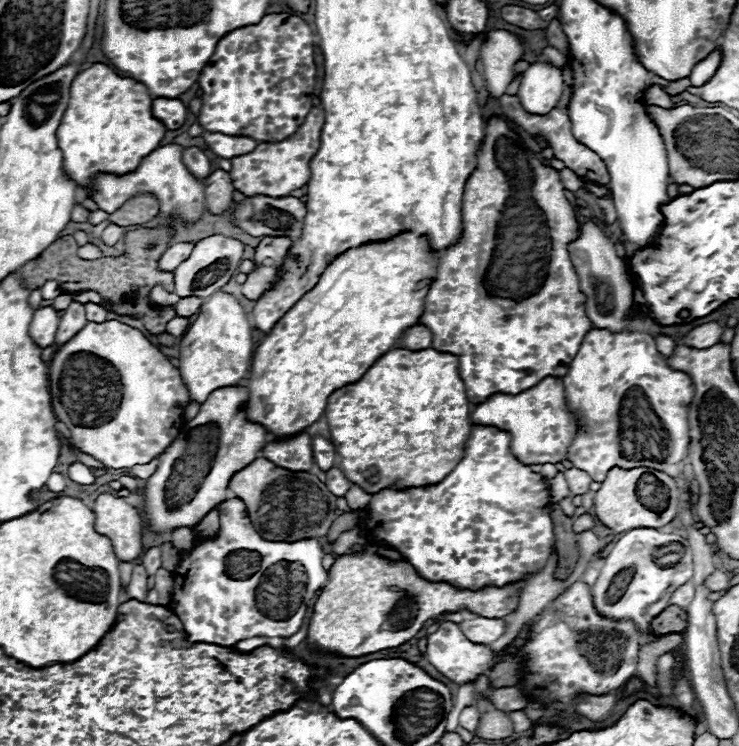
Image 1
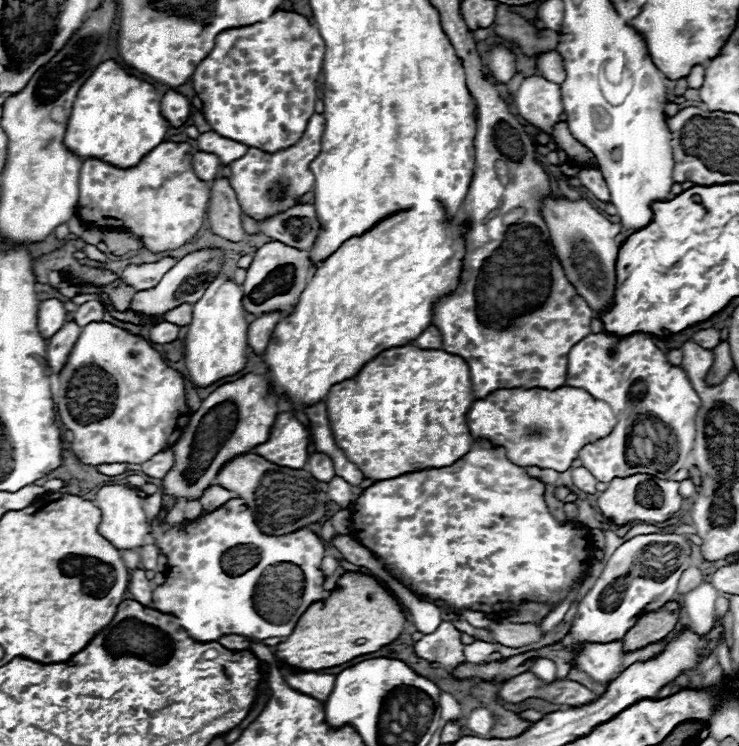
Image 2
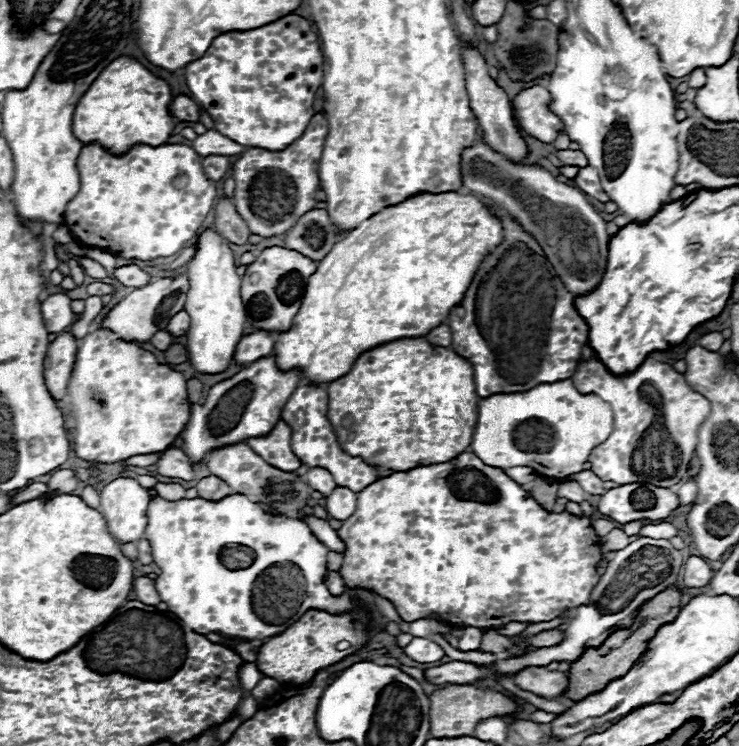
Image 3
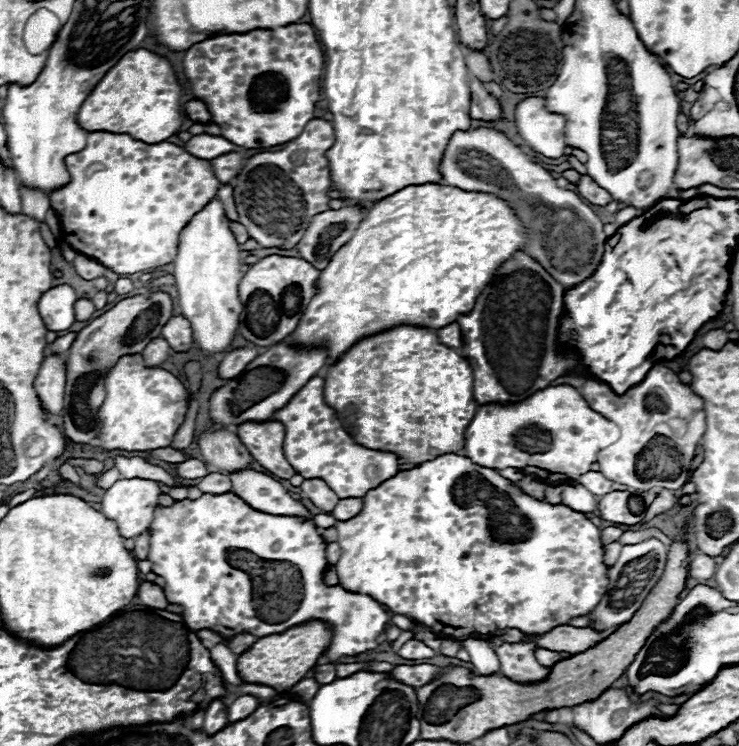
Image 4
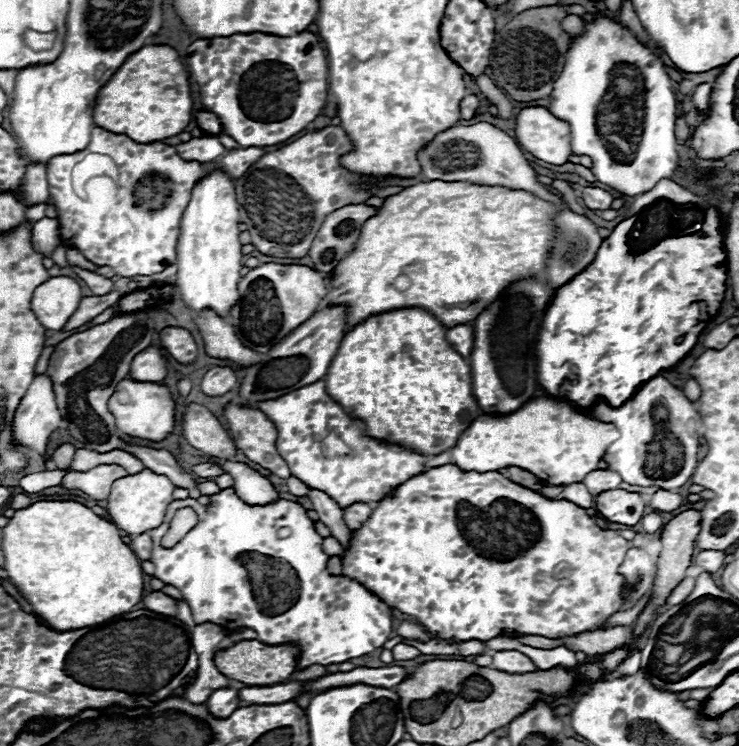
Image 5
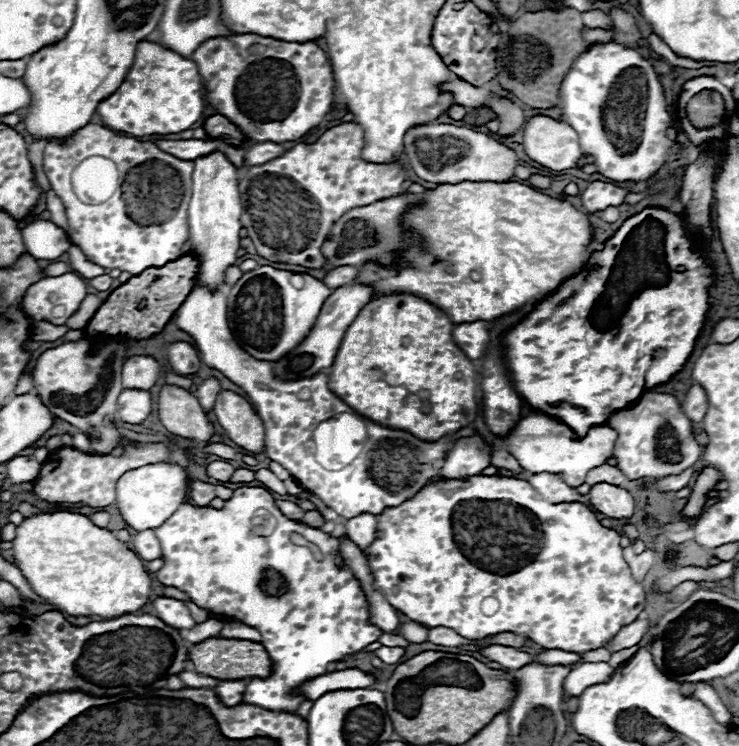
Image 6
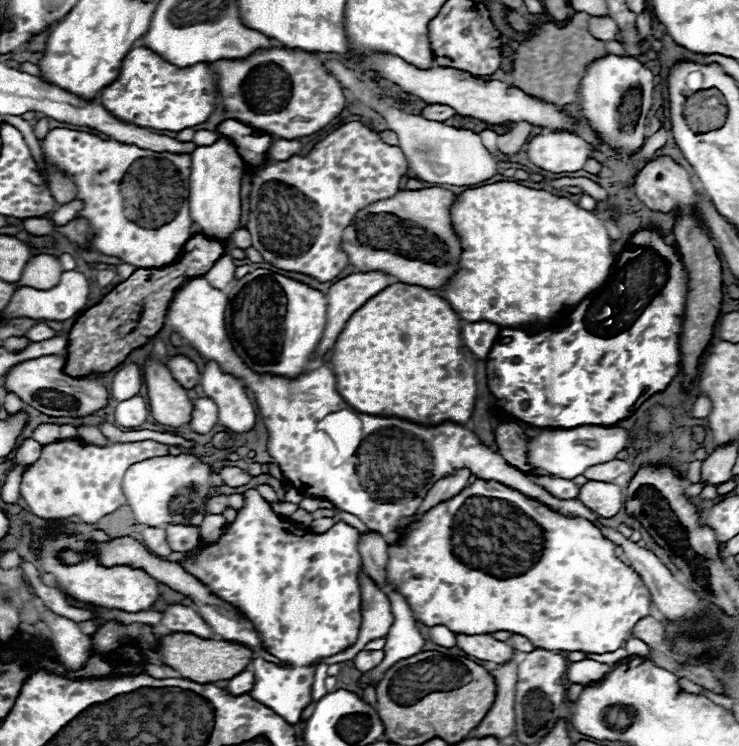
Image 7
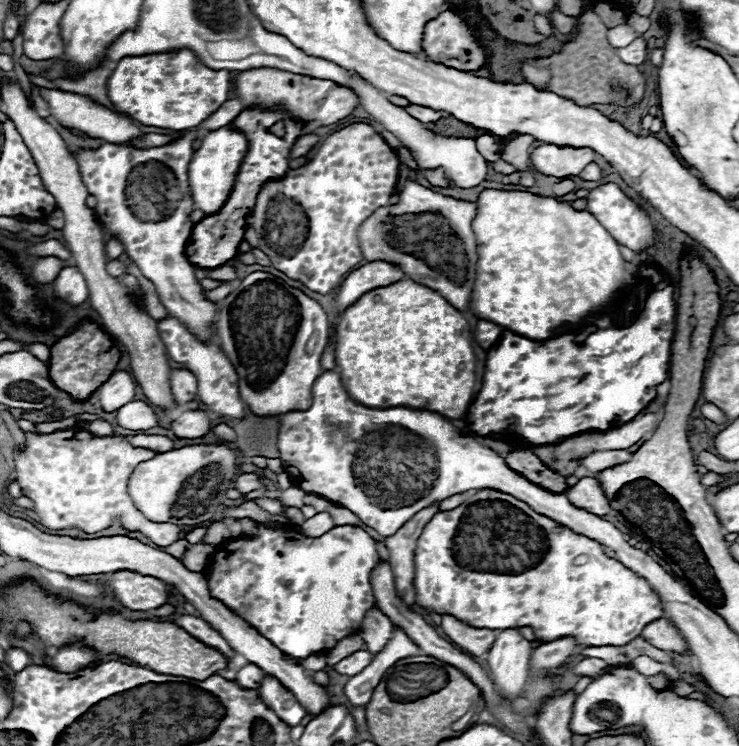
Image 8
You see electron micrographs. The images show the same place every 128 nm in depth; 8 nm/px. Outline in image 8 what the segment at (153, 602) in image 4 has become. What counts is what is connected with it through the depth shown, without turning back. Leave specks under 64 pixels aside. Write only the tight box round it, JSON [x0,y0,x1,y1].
[174,616,234,658]

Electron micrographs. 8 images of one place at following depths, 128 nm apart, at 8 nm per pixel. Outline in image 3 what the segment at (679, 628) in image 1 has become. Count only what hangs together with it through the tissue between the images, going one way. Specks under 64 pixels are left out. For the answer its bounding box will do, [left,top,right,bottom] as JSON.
[564,588,682,702]

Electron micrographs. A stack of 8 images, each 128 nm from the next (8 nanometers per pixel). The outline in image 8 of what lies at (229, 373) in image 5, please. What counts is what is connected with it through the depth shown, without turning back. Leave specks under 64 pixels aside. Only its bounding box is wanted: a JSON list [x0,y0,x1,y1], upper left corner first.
[172,410,210,438]

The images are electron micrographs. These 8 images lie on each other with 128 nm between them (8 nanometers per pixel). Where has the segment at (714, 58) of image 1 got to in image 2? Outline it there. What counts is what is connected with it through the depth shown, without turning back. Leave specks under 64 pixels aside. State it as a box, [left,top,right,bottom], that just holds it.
[686,66,706,88]

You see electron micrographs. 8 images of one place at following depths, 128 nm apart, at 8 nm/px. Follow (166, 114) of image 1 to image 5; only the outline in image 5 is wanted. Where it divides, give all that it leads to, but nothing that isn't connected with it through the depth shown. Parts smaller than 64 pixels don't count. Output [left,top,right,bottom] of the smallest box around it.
[194,110,222,134]

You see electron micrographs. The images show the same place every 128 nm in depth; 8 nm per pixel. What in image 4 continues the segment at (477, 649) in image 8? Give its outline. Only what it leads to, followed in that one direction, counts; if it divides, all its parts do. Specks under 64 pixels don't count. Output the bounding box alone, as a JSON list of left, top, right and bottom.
[494,634,550,684]

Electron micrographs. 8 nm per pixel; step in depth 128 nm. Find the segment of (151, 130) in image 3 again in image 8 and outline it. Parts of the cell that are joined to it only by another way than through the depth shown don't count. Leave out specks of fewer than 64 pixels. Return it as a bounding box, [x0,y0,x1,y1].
[108,50,230,130]

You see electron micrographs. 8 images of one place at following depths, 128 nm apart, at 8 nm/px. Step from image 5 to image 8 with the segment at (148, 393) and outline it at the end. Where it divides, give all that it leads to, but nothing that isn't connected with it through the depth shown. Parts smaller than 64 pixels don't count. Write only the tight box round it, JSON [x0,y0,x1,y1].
[116,400,158,430]

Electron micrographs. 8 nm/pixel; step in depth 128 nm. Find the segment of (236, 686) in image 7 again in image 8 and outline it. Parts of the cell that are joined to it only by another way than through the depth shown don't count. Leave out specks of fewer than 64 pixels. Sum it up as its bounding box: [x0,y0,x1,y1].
[236,664,264,690]

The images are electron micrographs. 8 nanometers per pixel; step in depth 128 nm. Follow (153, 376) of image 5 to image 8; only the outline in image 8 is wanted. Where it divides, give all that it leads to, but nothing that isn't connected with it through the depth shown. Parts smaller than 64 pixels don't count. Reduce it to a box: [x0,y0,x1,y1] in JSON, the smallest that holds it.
[100,370,136,412]

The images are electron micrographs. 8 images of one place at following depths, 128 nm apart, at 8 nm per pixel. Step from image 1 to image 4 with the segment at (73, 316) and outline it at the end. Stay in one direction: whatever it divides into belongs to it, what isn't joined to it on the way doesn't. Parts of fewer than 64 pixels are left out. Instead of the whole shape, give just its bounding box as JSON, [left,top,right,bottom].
[34,354,66,416]

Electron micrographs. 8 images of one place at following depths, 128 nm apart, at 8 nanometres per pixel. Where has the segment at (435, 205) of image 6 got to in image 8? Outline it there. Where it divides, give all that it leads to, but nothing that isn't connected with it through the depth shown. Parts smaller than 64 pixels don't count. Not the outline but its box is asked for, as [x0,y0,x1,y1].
[468,188,624,340]

